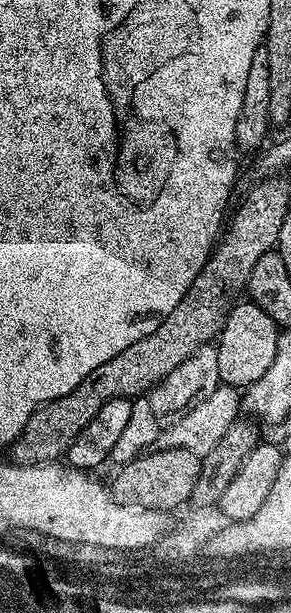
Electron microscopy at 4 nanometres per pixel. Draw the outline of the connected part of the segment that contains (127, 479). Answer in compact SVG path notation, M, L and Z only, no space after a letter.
M183 448L170 450L150 449L140 457L124 463L113 478L111 493L120 506L142 506L148 510L170 512L176 506L185 506L191 492L195 492L195 480L199 480L201 458Z

